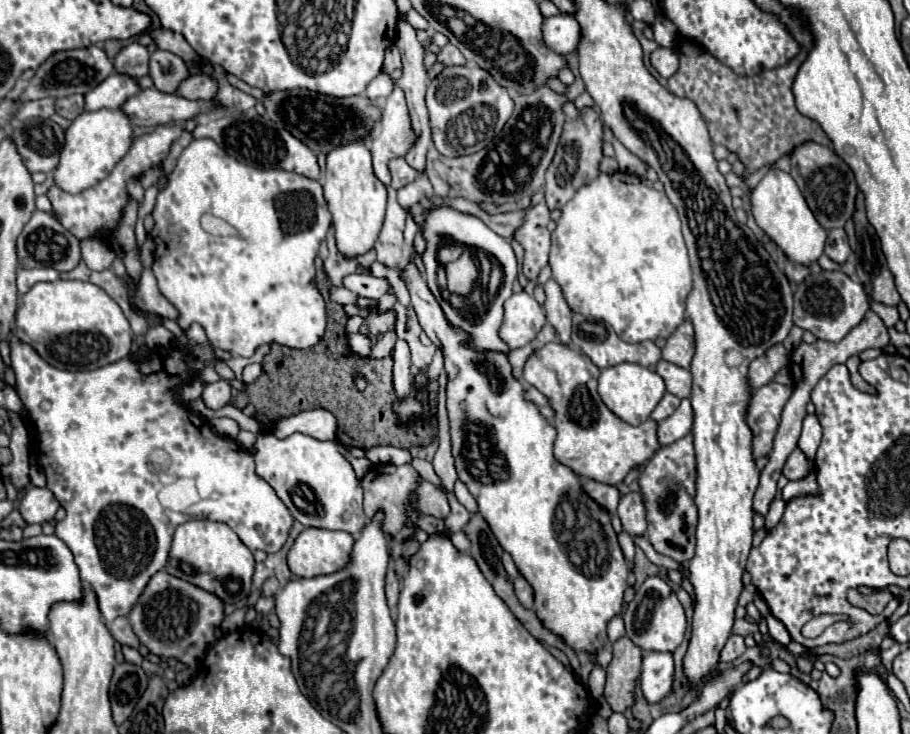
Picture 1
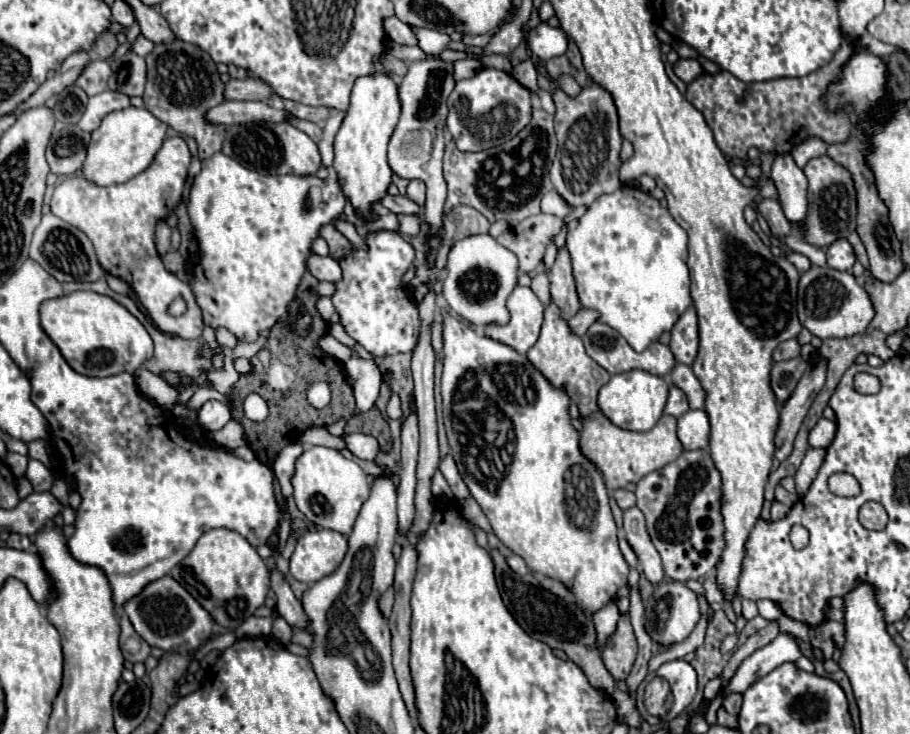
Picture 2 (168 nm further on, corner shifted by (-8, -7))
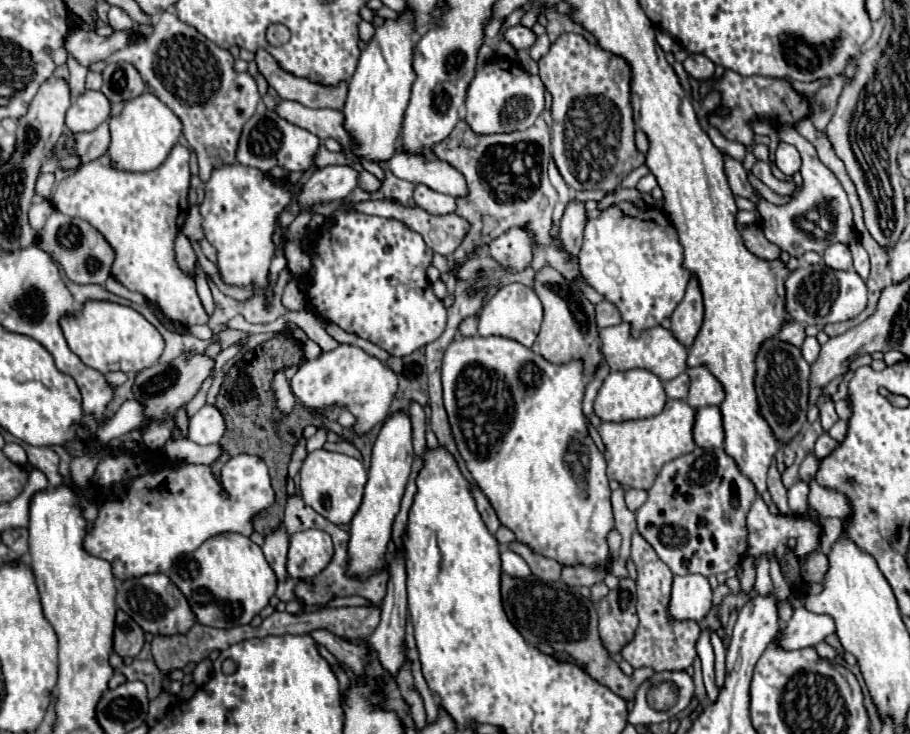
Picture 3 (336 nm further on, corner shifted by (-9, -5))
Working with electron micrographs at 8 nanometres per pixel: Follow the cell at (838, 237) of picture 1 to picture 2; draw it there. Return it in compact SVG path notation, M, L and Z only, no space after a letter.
M837 239L837 243L831 243L827 249L827 265L837 271L851 271L855 263L853 247L847 239Z

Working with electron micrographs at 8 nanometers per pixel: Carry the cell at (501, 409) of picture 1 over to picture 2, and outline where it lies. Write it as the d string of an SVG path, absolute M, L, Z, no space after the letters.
M443 313L441 395L451 455L499 541L523 557L533 573L563 583L587 617L615 601L619 587L627 585L629 565L619 551L617 525L601 473L577 447L579 433L571 427L567 413L569 397L561 389L553 389L525 355L485 335L477 335L451 313Z

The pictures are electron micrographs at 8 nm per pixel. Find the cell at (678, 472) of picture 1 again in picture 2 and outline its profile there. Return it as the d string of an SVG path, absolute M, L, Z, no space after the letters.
M705 449L697 451L683 451L673 463L665 465L659 471L649 473L637 483L635 489L637 507L643 511L647 519L647 529L663 559L663 571L667 577L675 581L685 579L699 579L717 565L721 555L721 513L719 513L719 499L721 499L721 477L713 467L713 461Z

